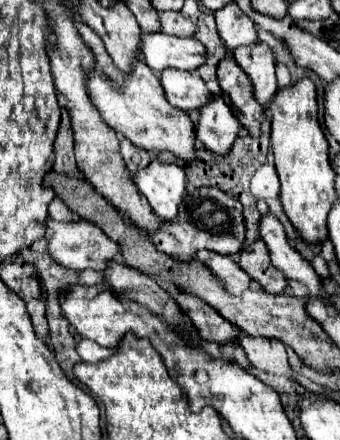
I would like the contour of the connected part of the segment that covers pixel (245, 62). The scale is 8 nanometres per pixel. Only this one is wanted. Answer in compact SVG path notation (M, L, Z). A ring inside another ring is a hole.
M262 42L256 48L236 48L234 60L238 66L248 74L254 98L260 106L266 106L266 102L272 98L272 92L276 92L276 74L274 74L274 56L272 50Z

